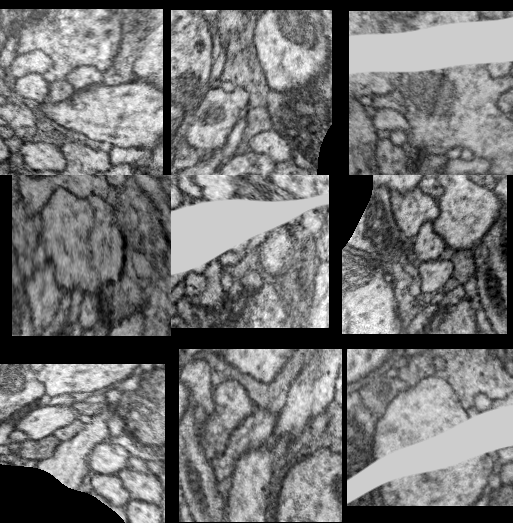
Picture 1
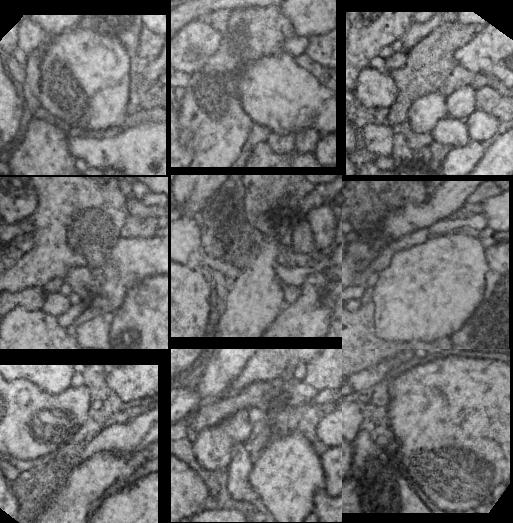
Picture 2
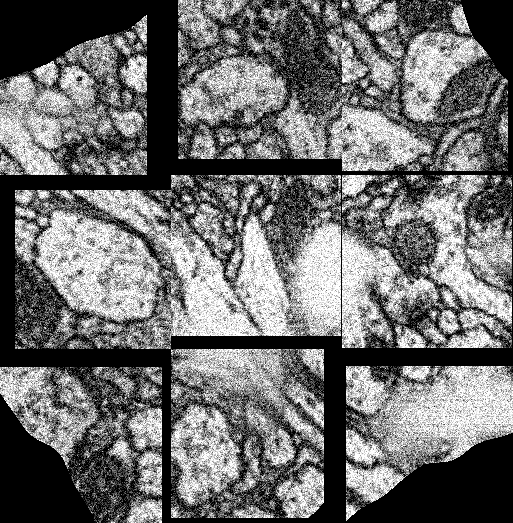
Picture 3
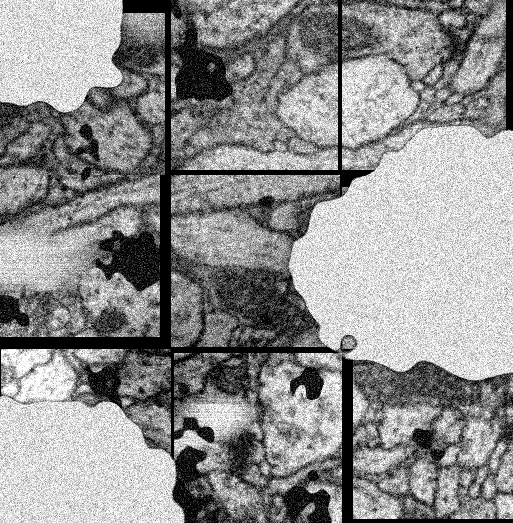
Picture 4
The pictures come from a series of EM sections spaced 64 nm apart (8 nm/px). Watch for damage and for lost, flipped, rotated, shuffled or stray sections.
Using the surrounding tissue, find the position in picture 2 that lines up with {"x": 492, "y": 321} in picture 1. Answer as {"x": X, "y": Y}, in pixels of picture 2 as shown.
{"x": 294, "y": 356}

